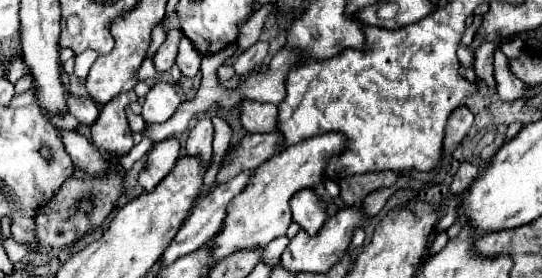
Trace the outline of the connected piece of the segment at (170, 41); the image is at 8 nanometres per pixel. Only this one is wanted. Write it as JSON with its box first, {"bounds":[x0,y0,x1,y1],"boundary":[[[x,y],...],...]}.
{"bounds":[153,30,183,72],"boundary":[[[169,30],[167,32],[165,44],[157,50],[157,54],[153,58],[153,64],[155,64],[157,72],[167,72],[175,64],[175,56],[177,56],[177,46],[179,46],[181,34],[183,34],[181,30]]]}

